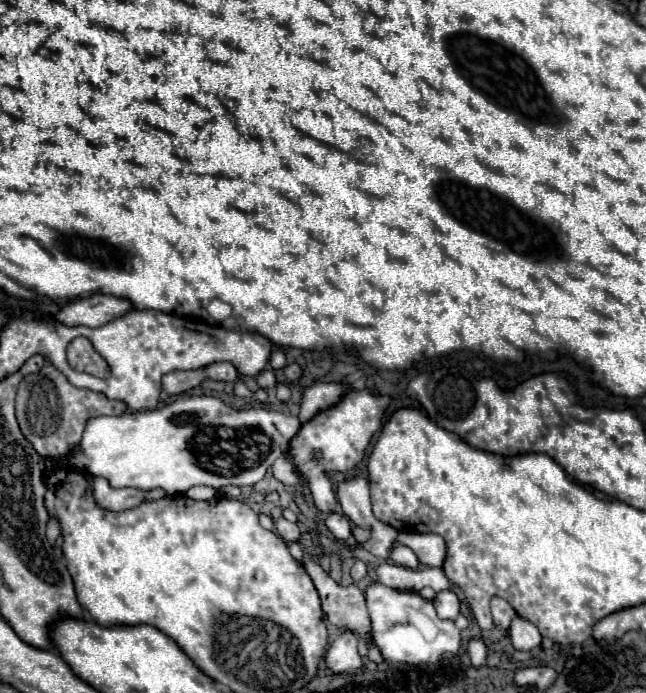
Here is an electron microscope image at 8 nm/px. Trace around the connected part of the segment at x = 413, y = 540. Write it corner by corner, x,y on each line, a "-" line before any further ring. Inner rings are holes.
402,532
398,534
398,540
414,550
420,564
424,566
442,566
446,556
446,542
440,534
410,534

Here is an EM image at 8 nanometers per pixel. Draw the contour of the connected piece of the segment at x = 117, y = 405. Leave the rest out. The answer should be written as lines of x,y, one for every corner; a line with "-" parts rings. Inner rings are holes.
48,360
38,374
24,376
16,396
16,418
22,434
40,456
50,456
56,462
64,462
70,456
68,446
80,442
88,418
104,416
104,414
118,416
124,414
126,410
128,406
122,400
110,400
100,392
72,386
66,380
66,376

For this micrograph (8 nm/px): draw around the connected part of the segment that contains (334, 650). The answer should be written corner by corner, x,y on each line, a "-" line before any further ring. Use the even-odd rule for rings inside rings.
342,632
342,636
338,636
330,644
326,652
326,662
328,668
336,674
350,674
360,670
364,664
358,650
358,638
352,632

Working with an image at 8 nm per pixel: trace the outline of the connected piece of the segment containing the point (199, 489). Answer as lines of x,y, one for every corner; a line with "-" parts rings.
192,486
188,492
186,492
188,498
192,500
210,500
216,496
216,490
214,488
208,488
208,486

